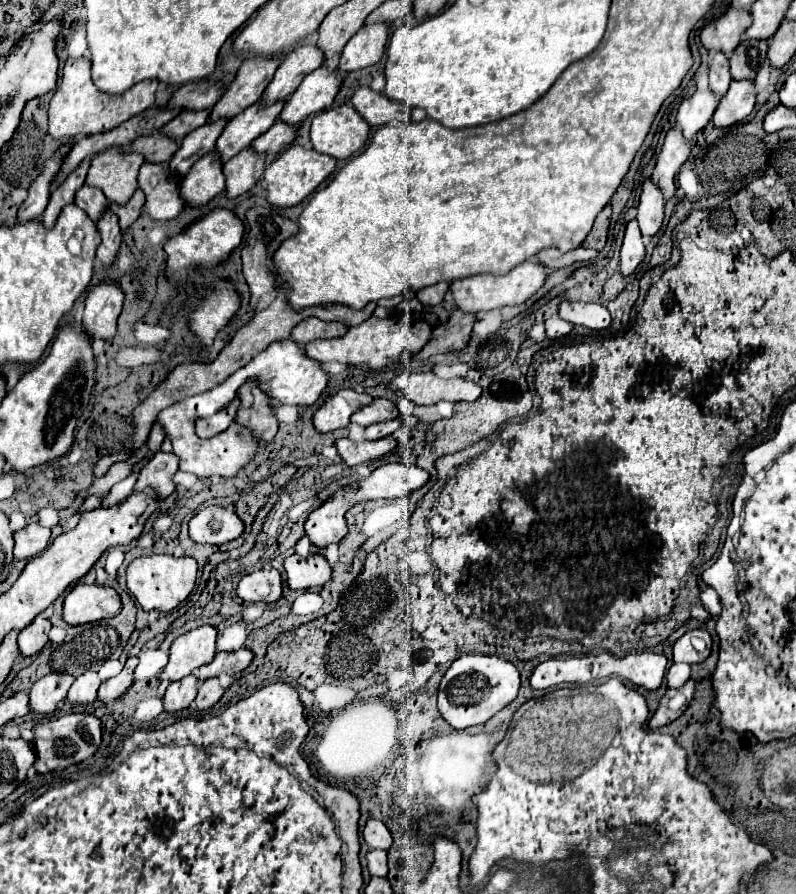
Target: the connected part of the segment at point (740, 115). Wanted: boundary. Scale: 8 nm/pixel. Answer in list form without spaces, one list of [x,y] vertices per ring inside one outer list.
[[[733,80],[729,92],[719,100],[713,122],[717,128],[727,128],[743,122],[755,106],[755,82],[753,80]]]

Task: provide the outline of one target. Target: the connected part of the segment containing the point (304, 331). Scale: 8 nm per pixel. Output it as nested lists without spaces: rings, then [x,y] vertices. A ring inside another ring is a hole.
[[[307,318],[293,328],[291,338],[293,338],[293,342],[303,346],[303,344],[319,340],[319,338],[323,338],[323,340],[325,338],[339,338],[345,332],[347,332],[347,326],[343,326],[339,322],[323,322],[319,318]]]

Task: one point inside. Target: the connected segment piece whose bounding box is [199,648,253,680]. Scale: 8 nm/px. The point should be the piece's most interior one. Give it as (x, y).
(231, 662)

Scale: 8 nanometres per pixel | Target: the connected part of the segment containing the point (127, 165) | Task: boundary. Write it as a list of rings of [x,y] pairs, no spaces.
[[[107,148],[91,160],[87,184],[103,190],[109,202],[125,204],[137,190],[137,172],[145,156],[139,152],[127,152],[123,148]]]

